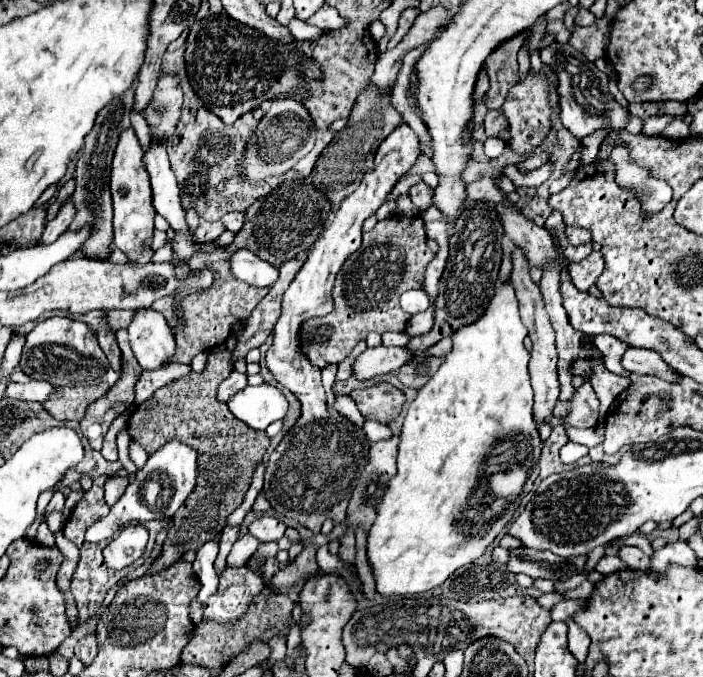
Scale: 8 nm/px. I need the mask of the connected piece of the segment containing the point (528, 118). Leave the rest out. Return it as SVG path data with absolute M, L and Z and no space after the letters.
M528 70L528 76L524 80L516 82L514 88L510 88L510 92L506 94L506 100L500 108L500 112L504 114L504 118L508 122L508 130L510 130L510 140L506 140L506 144L518 156L530 154L548 136L548 132L552 128L552 106L548 102L548 96L550 96L550 84L548 84L546 76L542 76L540 72L536 74L532 70Z

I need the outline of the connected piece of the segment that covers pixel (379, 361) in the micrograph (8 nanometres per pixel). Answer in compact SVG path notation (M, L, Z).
M378 346L378 348L366 348L352 364L352 376L356 380L370 380L380 374L388 374L404 366L410 358L410 352L406 348L396 346Z

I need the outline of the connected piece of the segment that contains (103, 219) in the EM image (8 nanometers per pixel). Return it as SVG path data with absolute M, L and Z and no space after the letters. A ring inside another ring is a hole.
M134 80L134 88L128 88L118 100L112 100L98 116L94 122L92 132L86 134L84 146L80 150L80 160L76 166L76 190L72 194L72 202L76 208L74 222L70 224L68 230L78 230L84 226L90 226L90 240L82 244L78 250L84 256L98 256L100 260L106 260L114 246L112 246L112 198L110 198L110 164L114 156L114 148L118 144L118 134L126 128L130 128L130 110L134 104L134 92L136 92L138 80Z

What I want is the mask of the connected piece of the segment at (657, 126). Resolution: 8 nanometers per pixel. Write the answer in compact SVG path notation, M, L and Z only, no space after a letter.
M660 116L660 118L650 118L646 124L644 124L644 132L646 134L660 134L662 128L670 122L672 118L666 118L666 116Z

